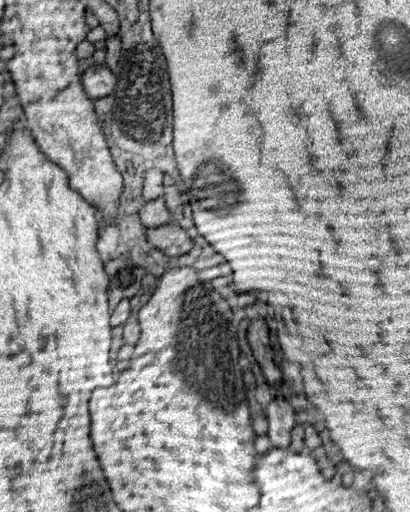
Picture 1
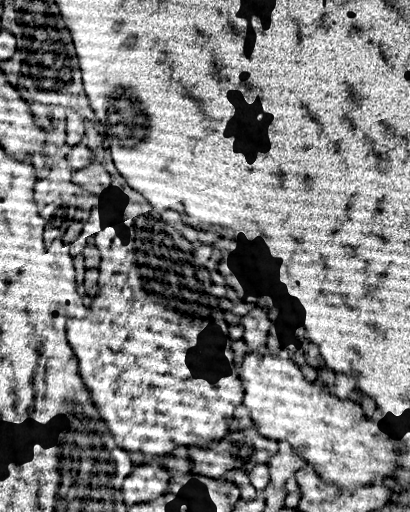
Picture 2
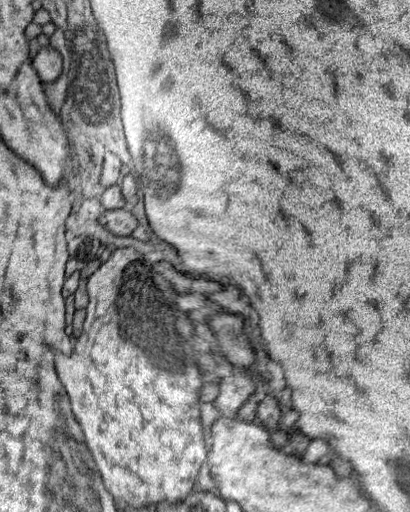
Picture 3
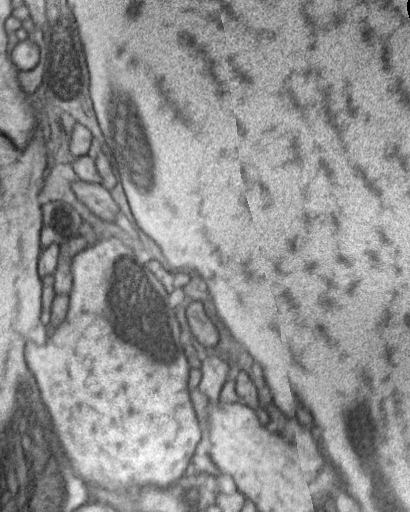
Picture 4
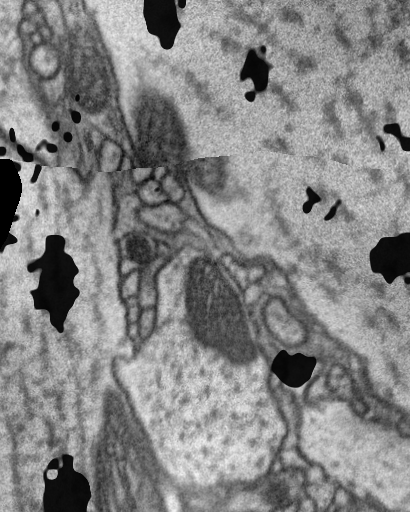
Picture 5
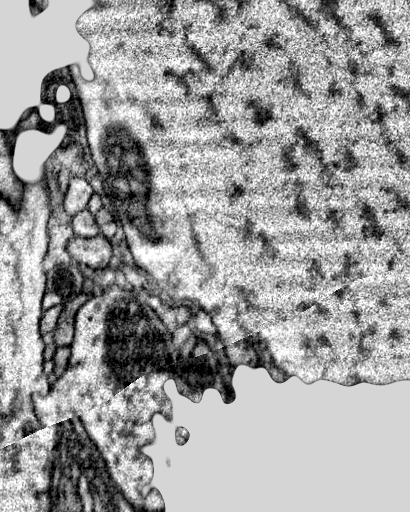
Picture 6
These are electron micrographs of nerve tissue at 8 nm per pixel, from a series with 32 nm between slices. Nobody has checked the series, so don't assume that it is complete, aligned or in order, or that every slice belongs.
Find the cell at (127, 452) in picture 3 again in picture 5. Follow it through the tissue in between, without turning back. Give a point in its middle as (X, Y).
(200, 377)

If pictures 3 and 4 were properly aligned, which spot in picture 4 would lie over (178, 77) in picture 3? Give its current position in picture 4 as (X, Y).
(143, 56)

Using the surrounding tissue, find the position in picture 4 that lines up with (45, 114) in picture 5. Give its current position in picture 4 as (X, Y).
(19, 100)

